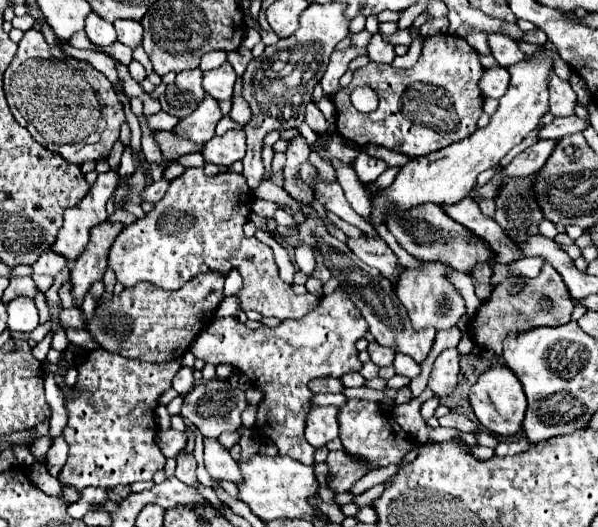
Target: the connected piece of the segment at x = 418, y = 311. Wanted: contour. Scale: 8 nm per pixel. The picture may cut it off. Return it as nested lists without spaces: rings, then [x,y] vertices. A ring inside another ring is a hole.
[[[422,263],[422,265],[424,265],[422,271],[404,269],[400,273],[400,281],[398,281],[394,291],[396,291],[398,299],[400,299],[400,303],[406,307],[408,317],[412,321],[412,327],[416,331],[422,331],[426,327],[436,327],[436,331],[450,329],[452,325],[458,323],[458,319],[466,311],[464,299],[454,289],[454,285],[444,279],[444,273],[450,269],[448,265],[442,265],[442,263]]]

